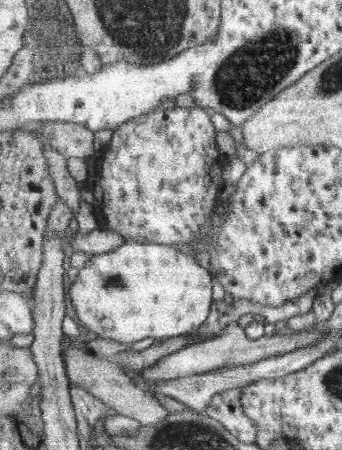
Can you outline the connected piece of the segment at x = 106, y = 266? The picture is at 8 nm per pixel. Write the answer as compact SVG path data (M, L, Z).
M123 243L113 251L93 255L79 271L70 288L70 296L79 318L87 329L103 338L132 345L145 338L170 339L195 334L210 319L214 310L213 288L215 275L198 264L191 254L185 254L175 245L151 243Z

